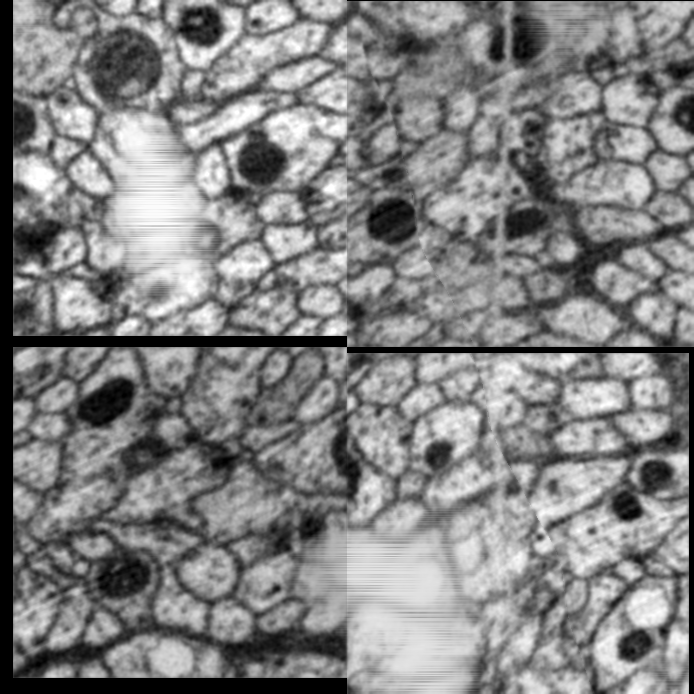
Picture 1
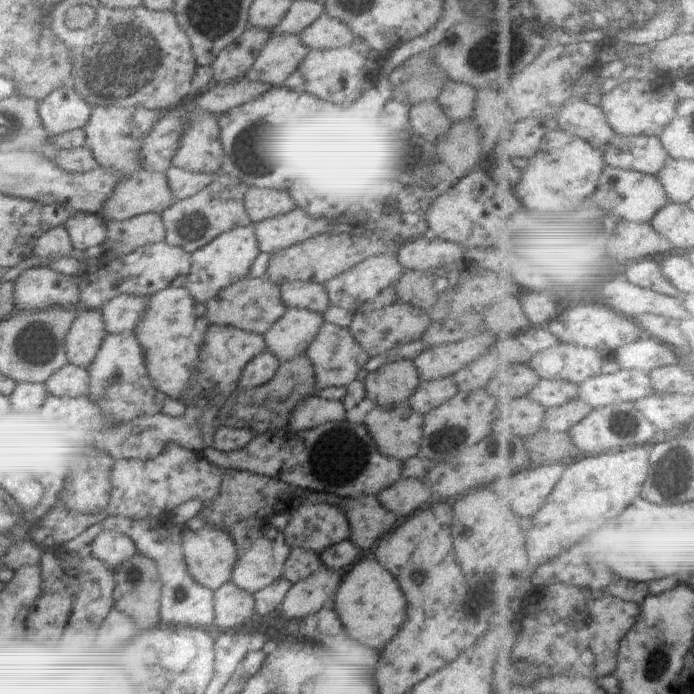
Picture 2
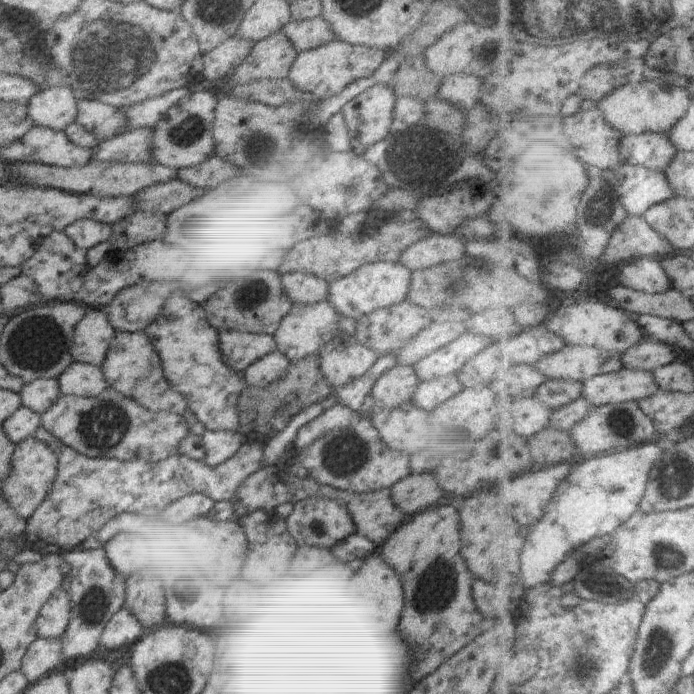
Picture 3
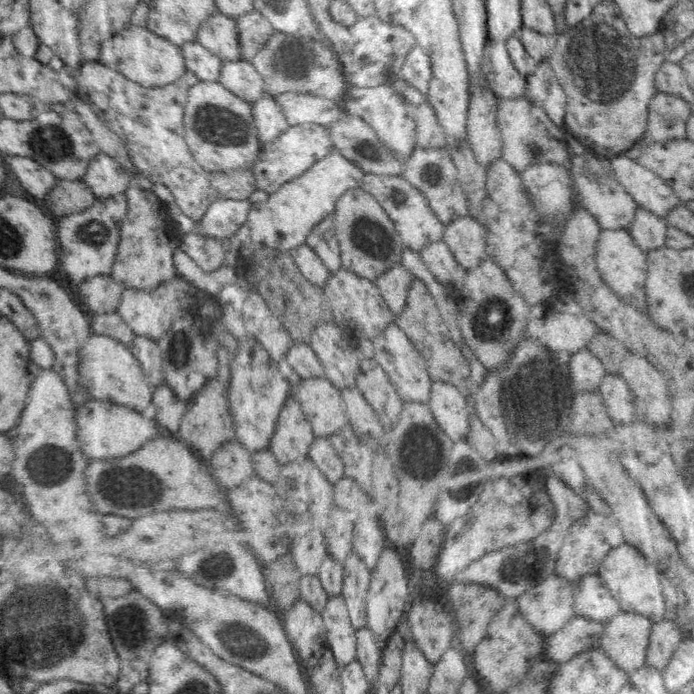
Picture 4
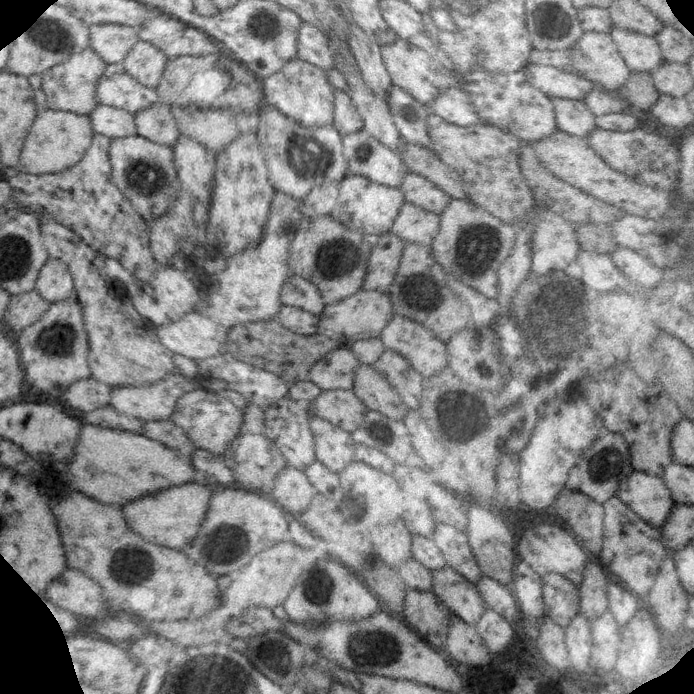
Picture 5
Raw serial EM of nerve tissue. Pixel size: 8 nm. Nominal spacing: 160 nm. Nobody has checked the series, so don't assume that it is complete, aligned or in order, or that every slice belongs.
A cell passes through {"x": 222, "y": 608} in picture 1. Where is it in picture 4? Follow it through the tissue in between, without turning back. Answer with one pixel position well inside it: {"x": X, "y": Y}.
{"x": 101, "y": 295}

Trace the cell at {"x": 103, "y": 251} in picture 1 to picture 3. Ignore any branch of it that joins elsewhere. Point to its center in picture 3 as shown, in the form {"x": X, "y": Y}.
{"x": 86, "y": 234}

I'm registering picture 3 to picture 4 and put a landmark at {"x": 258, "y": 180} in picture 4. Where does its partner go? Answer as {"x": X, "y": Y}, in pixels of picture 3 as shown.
{"x": 172, "y": 405}

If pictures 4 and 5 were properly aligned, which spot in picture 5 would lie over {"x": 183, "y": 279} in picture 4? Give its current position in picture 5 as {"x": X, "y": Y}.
{"x": 166, "y": 364}

